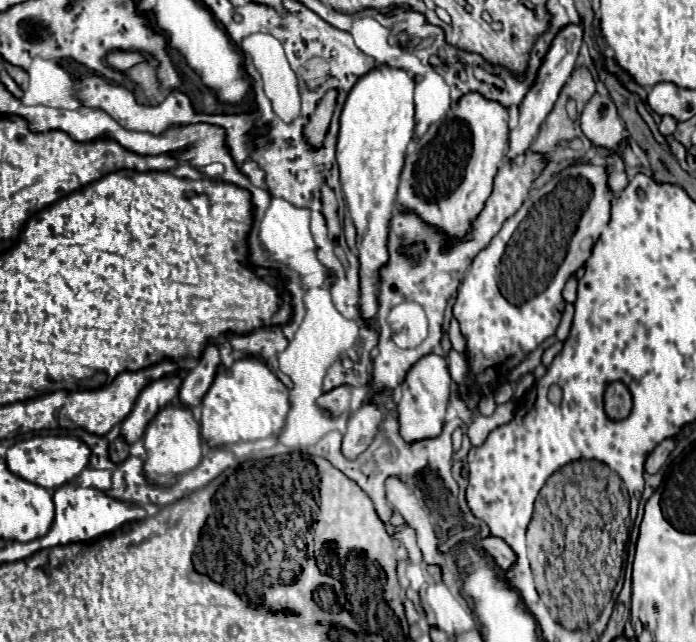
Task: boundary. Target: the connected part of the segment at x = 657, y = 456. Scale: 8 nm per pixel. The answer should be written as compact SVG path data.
M664 439L664 441L648 455L644 469L646 469L648 473L656 473L656 471L664 465L664 461L668 459L668 455L670 455L672 449L674 449L674 439Z

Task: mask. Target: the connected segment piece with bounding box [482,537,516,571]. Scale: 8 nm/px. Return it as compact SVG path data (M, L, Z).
M486 537L482 541L482 547L486 549L486 553L490 553L494 557L496 565L502 567L504 571L508 571L516 563L516 553L498 537Z

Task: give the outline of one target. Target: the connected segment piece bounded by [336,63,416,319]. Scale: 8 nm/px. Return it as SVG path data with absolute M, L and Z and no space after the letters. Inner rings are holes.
M378 65L368 71L346 97L340 115L340 133L336 145L336 161L340 167L340 183L350 217L356 225L358 259L360 259L360 311L364 319L372 319L378 311L378 269L388 261L386 237L390 209L396 199L400 171L404 167L406 147L414 135L414 77L396 65Z

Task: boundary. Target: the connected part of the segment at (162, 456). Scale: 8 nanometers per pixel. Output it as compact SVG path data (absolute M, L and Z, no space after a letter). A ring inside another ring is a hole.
M170 403L162 407L154 419L148 423L144 431L144 447L148 453L148 459L144 463L144 471L148 475L148 481L156 485L172 485L178 475L194 469L202 459L202 433L200 423L194 419L192 411L184 405Z

